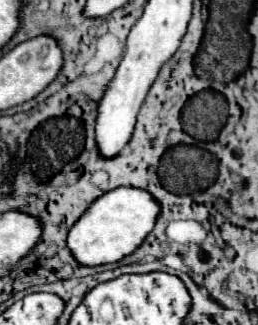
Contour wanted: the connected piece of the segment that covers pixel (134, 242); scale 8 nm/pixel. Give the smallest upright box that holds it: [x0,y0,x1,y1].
[67,187,159,267]

